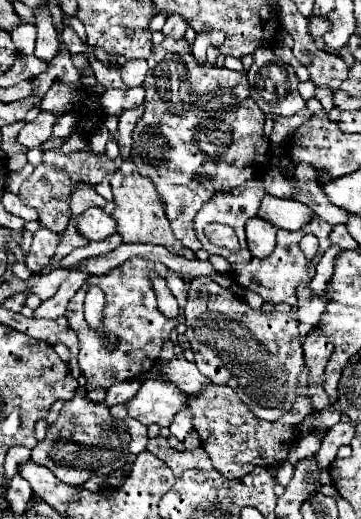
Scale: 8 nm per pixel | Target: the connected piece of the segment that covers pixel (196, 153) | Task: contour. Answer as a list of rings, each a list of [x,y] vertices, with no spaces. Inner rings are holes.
[[[165,38],[153,48],[147,62],[149,72],[143,82],[145,112],[133,130],[131,162],[135,162],[135,168],[143,176],[151,178],[151,172],[159,174],[159,178],[151,180],[165,202],[173,234],[183,246],[197,252],[201,246],[193,230],[193,218],[201,206],[217,192],[233,190],[245,180],[263,174],[269,166],[263,136],[265,114],[251,98],[243,72],[211,66],[209,62],[199,64],[185,38],[181,38],[181,42]],[[209,96],[213,98],[205,104]],[[151,126],[155,126],[155,134],[167,142],[161,152],[151,150]]]

